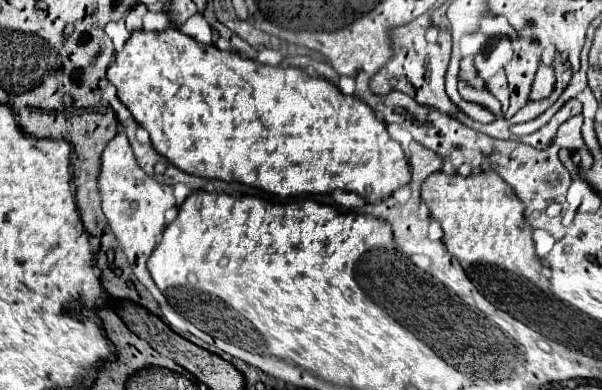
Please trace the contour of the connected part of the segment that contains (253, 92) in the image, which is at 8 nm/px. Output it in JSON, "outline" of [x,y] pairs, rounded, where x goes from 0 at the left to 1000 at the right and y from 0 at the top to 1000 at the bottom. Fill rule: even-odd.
{"outline":[[[279,72],[272,82],[243,82],[243,77],[219,82],[216,97],[209,103],[206,123],[199,133],[193,133],[189,159],[179,169],[176,200],[179,200],[179,210],[186,210],[193,221],[199,262],[219,287],[223,308],[249,344],[252,374],[279,415],[286,415],[292,431],[299,431],[299,436],[306,436],[306,441],[312,441],[319,451],[359,456],[359,462],[375,462],[375,467],[402,467],[409,477],[422,477],[422,482],[432,482],[439,492],[452,492],[452,497],[462,497],[462,503],[472,503],[472,508],[475,503],[498,503],[498,497],[545,497],[545,492],[555,492],[555,487],[571,487],[571,492],[591,492],[608,518],[628,518],[638,503],[648,503],[658,482],[674,477],[681,467],[681,431],[678,431],[674,395],[664,379],[664,369],[654,364],[645,349],[638,313],[625,303],[621,282],[611,267],[605,267],[598,251],[571,246],[545,205],[538,205],[538,200],[532,200],[525,190],[512,195],[498,174],[442,169],[442,164],[432,164],[425,154],[405,149],[395,133],[365,128],[355,113],[339,118],[339,113],[326,108],[322,97],[302,87],[292,72]]]}

